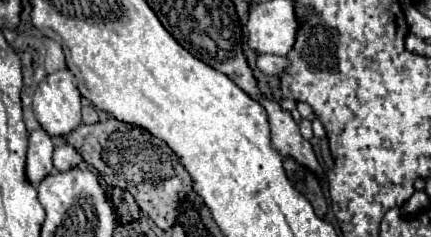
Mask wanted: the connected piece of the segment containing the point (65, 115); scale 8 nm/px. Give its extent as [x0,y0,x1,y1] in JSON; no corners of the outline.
[33,68,81,136]

